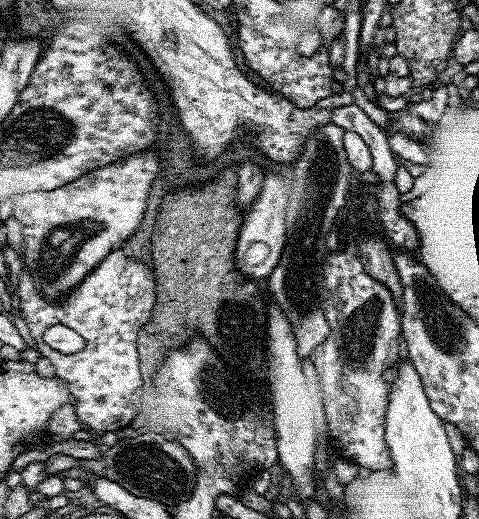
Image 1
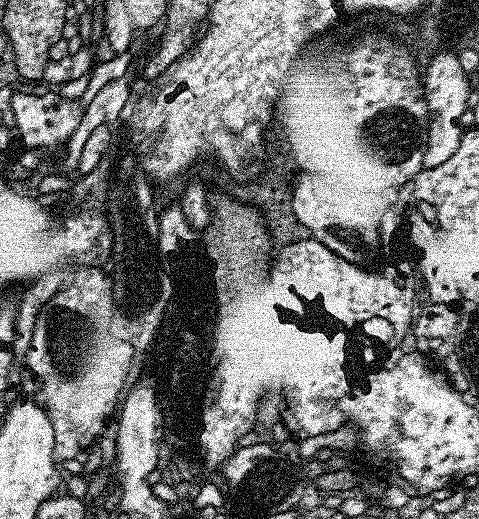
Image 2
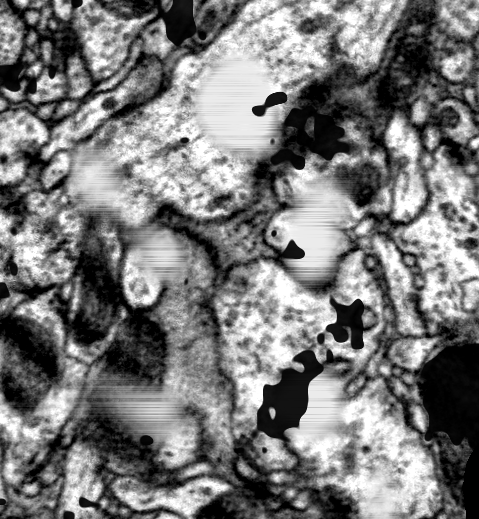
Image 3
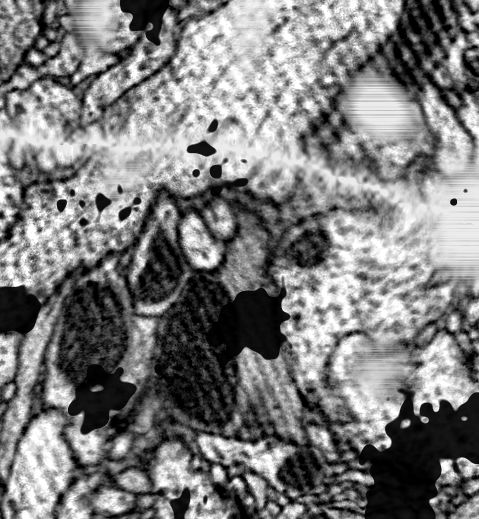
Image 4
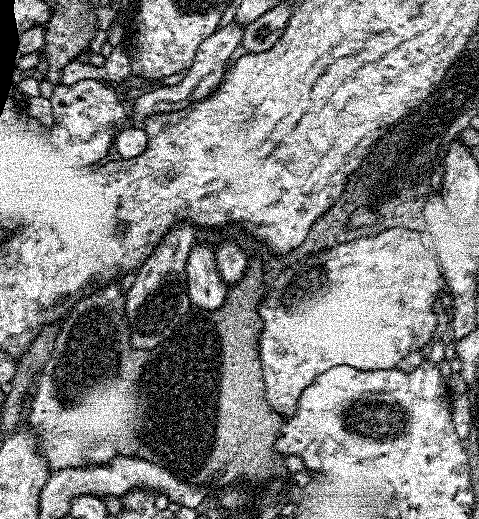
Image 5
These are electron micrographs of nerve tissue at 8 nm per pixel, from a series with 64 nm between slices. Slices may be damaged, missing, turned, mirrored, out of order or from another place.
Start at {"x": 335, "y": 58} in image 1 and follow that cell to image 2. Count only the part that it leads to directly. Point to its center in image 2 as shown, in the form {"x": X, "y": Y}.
{"x": 119, "y": 28}

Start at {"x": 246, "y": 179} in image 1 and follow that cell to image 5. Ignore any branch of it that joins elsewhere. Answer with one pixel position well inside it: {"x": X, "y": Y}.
{"x": 231, "y": 261}

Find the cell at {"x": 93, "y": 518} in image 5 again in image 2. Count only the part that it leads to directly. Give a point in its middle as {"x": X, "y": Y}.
{"x": 64, "y": 512}

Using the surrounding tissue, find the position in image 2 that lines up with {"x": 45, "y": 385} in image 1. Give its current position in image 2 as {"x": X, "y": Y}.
{"x": 385, "y": 386}

